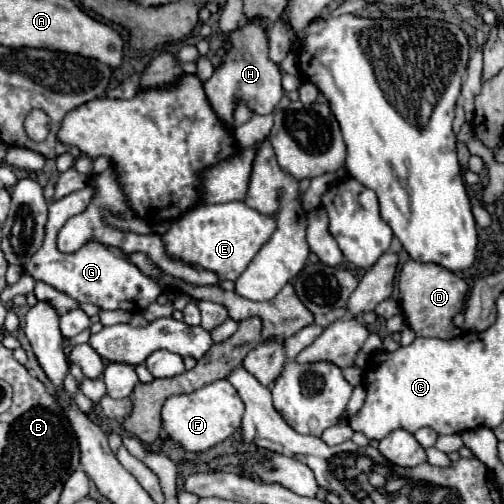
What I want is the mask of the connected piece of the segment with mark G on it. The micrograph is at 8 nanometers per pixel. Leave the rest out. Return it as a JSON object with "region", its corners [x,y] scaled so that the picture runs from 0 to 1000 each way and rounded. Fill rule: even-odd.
{"region":[[[167,371],[151,383],[139,383],[115,399],[107,399],[95,411],[95,442],[91,442],[91,466],[79,498],[63,506],[63,514],[52,526],[52,538],[71,554],[103,565],[107,573],[135,581],[155,601],[187,601],[202,613],[242,613],[258,621],[282,621],[298,601],[310,597],[310,589],[321,581],[321,565],[306,558],[302,550],[286,546],[266,522],[258,522],[250,510],[242,510],[230,494],[214,494],[194,482],[175,482],[151,502],[119,502],[111,494],[111,466],[127,450],[127,442],[139,435],[139,427],[163,423],[175,403],[183,399],[187,371]]]}

